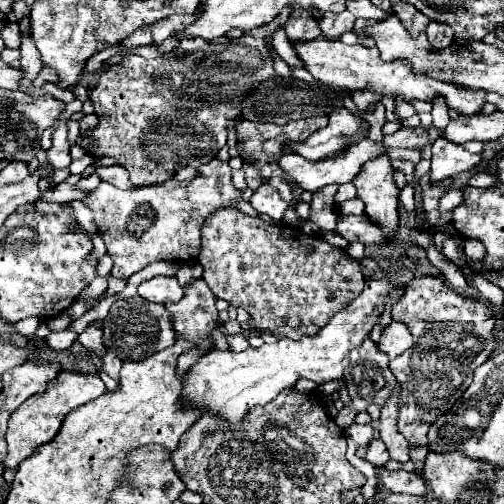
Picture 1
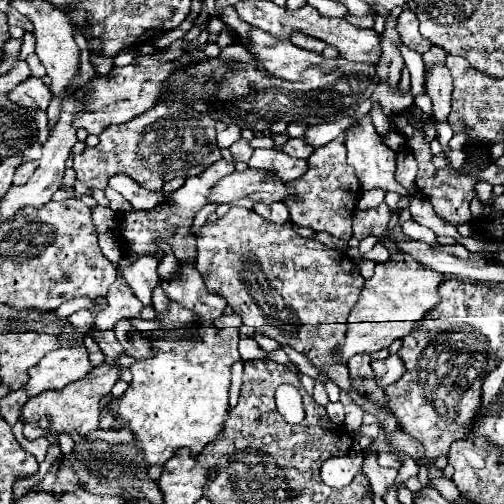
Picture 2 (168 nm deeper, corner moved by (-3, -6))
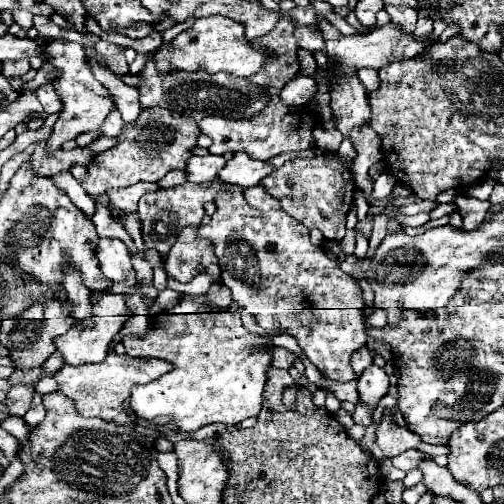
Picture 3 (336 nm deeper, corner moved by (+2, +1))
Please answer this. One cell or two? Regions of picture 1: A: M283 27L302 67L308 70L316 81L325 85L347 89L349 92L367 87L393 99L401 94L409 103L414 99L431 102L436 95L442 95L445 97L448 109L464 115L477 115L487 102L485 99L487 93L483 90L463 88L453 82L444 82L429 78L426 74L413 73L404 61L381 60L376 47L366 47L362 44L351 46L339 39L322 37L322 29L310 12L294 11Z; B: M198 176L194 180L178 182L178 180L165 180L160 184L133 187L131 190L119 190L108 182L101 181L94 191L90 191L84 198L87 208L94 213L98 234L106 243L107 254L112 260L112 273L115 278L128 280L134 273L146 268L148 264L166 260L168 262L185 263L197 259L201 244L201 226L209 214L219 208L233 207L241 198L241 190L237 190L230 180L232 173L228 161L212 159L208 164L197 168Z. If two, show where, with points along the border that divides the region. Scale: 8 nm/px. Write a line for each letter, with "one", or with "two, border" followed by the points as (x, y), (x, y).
A: two, border (321, 37), (318, 36), (313, 39), (299, 40), (292, 43)
B: one

